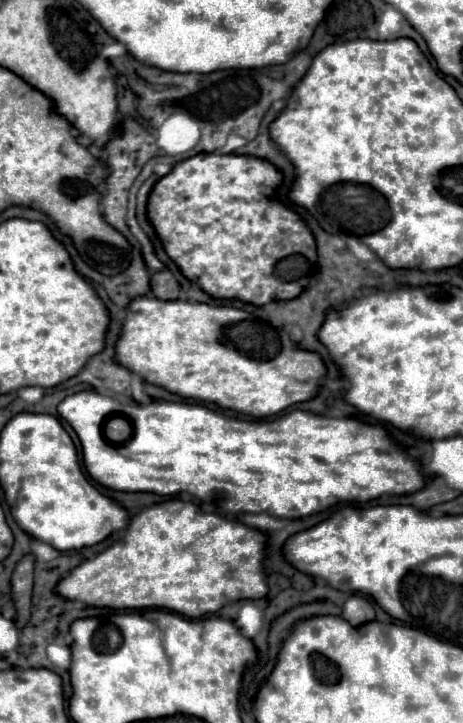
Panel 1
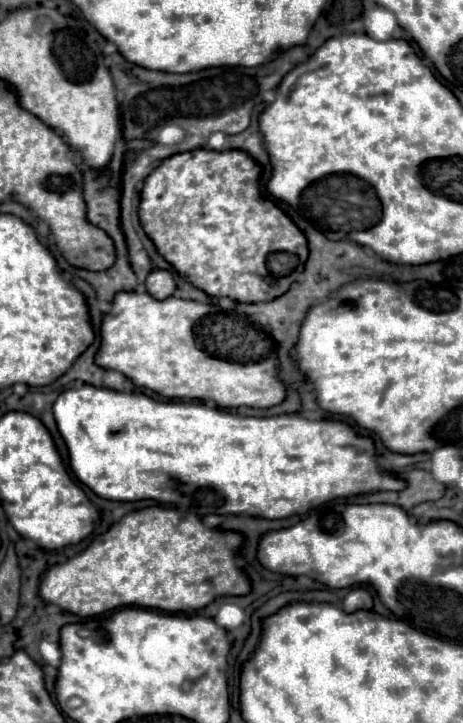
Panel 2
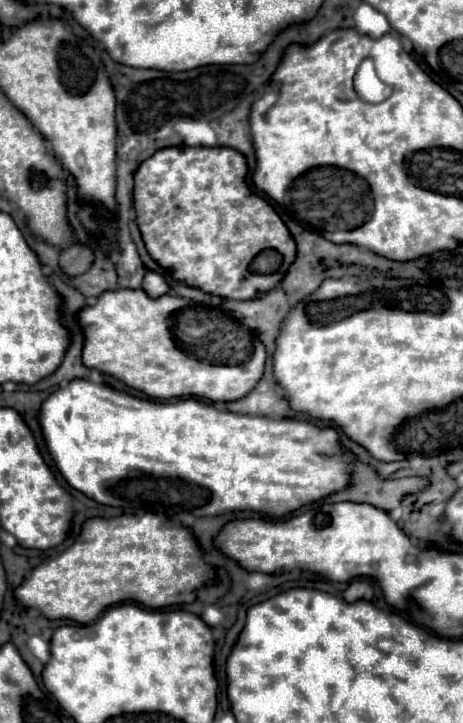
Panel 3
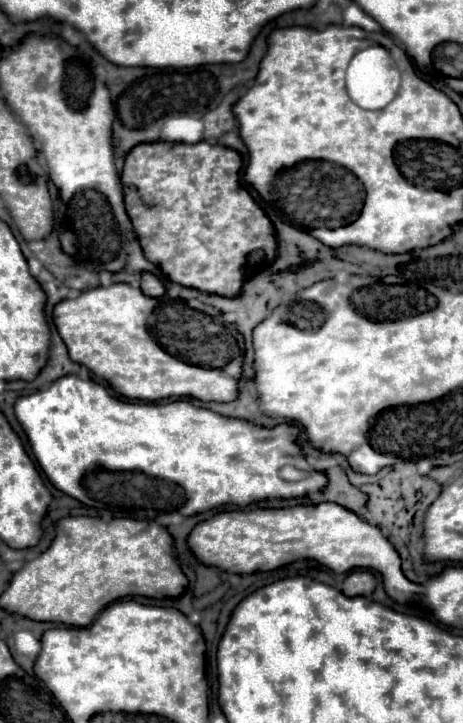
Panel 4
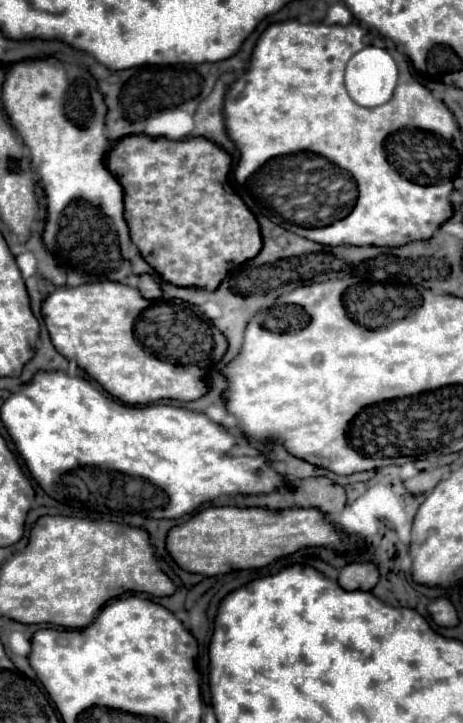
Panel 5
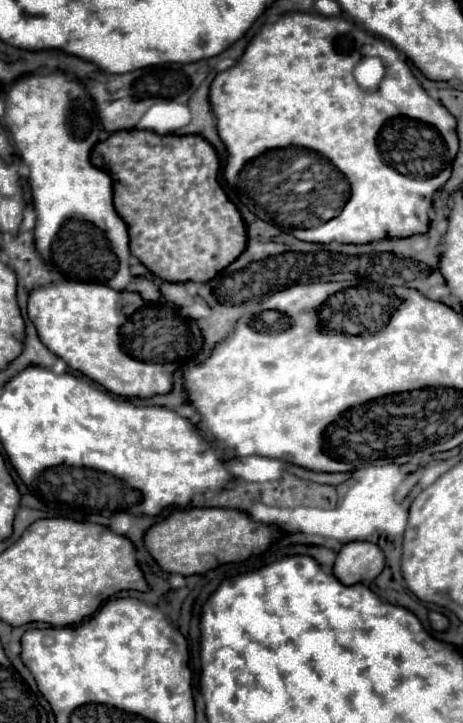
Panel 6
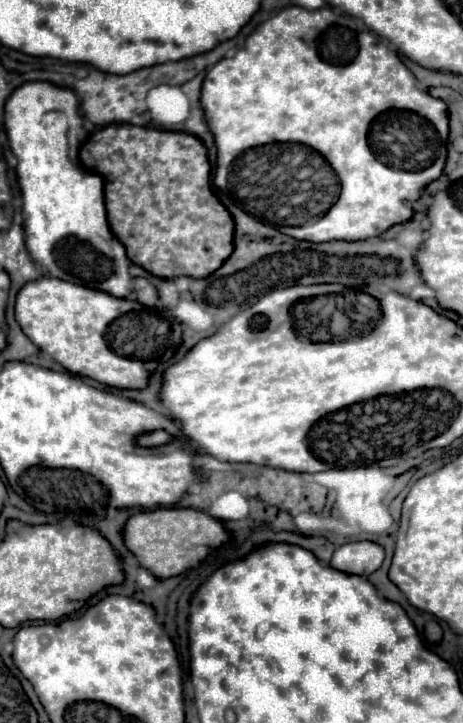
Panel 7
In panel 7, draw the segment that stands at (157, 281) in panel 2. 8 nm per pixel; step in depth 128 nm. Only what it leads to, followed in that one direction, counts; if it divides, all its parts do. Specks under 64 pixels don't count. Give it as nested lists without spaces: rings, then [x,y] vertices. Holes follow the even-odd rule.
[[[134,278],[134,298],[144,306],[154,306],[158,302],[158,292],[146,278]]]

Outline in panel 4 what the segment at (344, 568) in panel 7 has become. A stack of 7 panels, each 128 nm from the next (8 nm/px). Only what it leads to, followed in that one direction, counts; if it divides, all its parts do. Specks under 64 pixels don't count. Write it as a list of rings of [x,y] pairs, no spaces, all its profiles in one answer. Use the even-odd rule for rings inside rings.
[[[354,570],[346,576],[342,592],[346,596],[370,596],[376,588],[376,578],[368,570]]]

